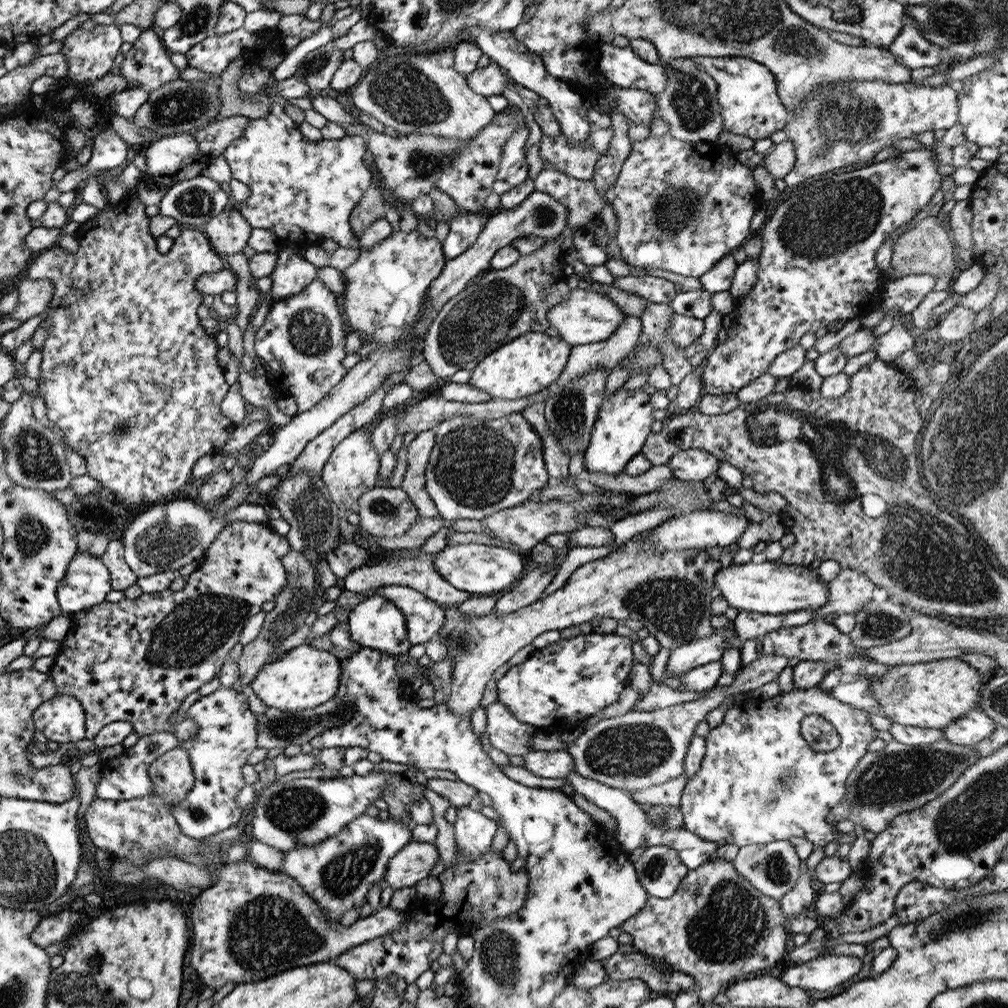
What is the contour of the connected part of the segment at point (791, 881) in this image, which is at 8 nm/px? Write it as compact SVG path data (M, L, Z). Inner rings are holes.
M786 840L741 846L731 863L741 878L744 878L753 888L765 896L775 900L780 900L786 892L789 892L796 885L802 870L802 861L797 857L795 848Z

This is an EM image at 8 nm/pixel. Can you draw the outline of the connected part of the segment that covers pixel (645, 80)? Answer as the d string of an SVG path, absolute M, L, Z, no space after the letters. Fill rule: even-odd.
M609 42L601 45L598 50L600 53L597 55L597 73L609 83L625 89L645 90L654 96L659 95L665 89L665 76L663 76L663 68L659 64L643 62L629 47L616 48Z

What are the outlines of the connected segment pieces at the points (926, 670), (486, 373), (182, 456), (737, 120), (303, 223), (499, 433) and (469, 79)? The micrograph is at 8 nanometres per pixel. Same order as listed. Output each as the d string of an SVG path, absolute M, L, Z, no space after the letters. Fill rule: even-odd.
M958 657L941 658L889 667L883 676L869 682L868 691L891 723L942 729L978 706L982 677Z
M537 331L526 332L517 338L510 339L509 342L496 348L493 352L486 354L485 358L482 358L469 371L470 378L468 382L477 390L487 393L491 399L513 400L538 393L546 386L549 386L563 370L570 347L559 335L551 337Z
M131 193L117 204L108 203L108 206L98 210L93 217L80 224L78 231L74 234L75 239L79 242L76 253L65 253L56 244L47 250L36 252L21 274L21 281L47 278L53 282L53 293L46 311L36 317L37 322L47 317L51 326L51 331L40 348L42 359L38 368L39 379L37 379L38 394L43 398L46 416L63 432L67 445L83 458L89 477L97 480L100 488L110 490L117 501L125 505L126 509L132 507L137 513L152 506L154 502L164 504L163 501L168 501L171 497L173 500L173 493L191 480L189 470L193 462L204 454L222 453L223 443L234 429L229 418L223 416L220 411L220 402L227 394L229 386L223 379L224 370L219 369L215 363L215 354L219 348L215 344L214 337L203 331L199 325L199 318L195 314L203 296L195 289L195 280L200 274L214 273L225 268L224 258L210 247L209 241L206 240L206 236L200 231L200 228L186 229L181 232L171 249L165 254L160 254L155 248L156 237L151 236L147 230L150 218L145 215L143 208L142 203L132 197Z
M701 57L690 59L715 81L716 99L722 128L752 141L768 138L775 130L783 130L788 115L776 93L775 78L765 68L747 57Z
M265 94L271 106L263 118L249 119L243 136L235 138L224 150L223 158L230 168L231 178L247 185L249 196L235 208L252 229L271 231L285 245L304 246L329 238L339 247L357 247L357 236L350 232L348 223L354 206L370 185L373 171L361 166L361 152L365 149L359 136L343 136L339 140L309 142L301 136L297 126L284 112L285 99L276 94Z
M514 412L495 420L477 420L472 416L455 416L442 420L439 424L433 428L434 431L434 445L429 453L428 461L424 468L424 480L425 480L425 492L429 494L431 503L435 505L437 513L441 519L454 521L454 520L480 520L484 517L489 517L491 514L496 514L499 510L505 510L513 508L513 506L519 506L526 501L535 497L538 491L541 491L550 482L548 472L545 470L545 465L542 459L542 439L537 436L537 433L533 432L531 425L527 423L525 418L520 412Z
M490 63L485 68L475 68L471 74L465 77L469 90L487 98L495 95L501 96L501 91L506 87L507 76L495 64Z

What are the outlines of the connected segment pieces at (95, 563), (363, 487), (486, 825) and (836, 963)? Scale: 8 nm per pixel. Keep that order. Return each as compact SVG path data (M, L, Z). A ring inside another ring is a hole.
M77 551L69 560L69 566L65 570L64 577L56 586L55 596L61 614L79 614L93 605L103 602L107 592L111 592L109 573L99 558L93 558L88 554Z
M361 427L342 438L341 442L333 447L318 474L328 491L331 503L340 511L348 510L361 494L374 488L379 463L380 457L371 444L369 431Z
M465 805L456 807L455 822L450 829L454 834L457 849L471 860L490 848L497 827L495 821Z
M823 955L804 964L784 966L778 978L785 986L825 992L855 976L861 968L861 960L850 955Z

